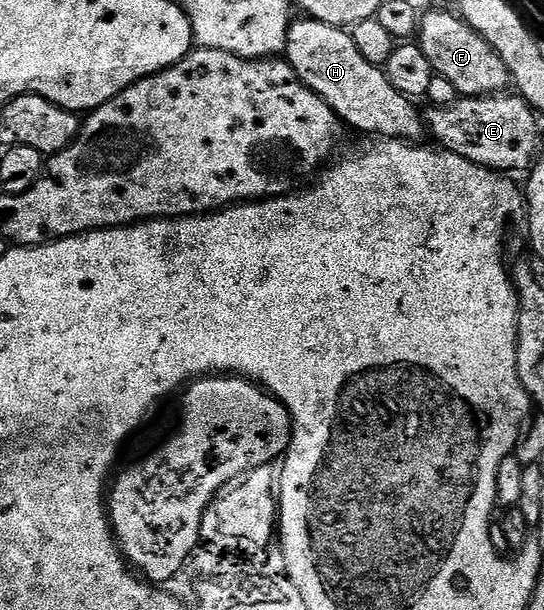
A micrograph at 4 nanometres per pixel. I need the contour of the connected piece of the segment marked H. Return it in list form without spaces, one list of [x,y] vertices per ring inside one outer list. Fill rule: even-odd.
[[[312,19],[294,20],[286,37],[284,56],[295,75],[308,89],[314,89],[329,106],[335,115],[341,118],[346,126],[358,129],[361,133],[377,133],[378,138],[410,143],[424,142],[427,137],[427,125],[423,120],[423,113],[416,109],[410,98],[404,97],[387,79],[384,68],[380,65],[367,63],[363,55],[359,55],[359,47],[355,47],[352,32],[331,27],[327,23],[319,23]]]

